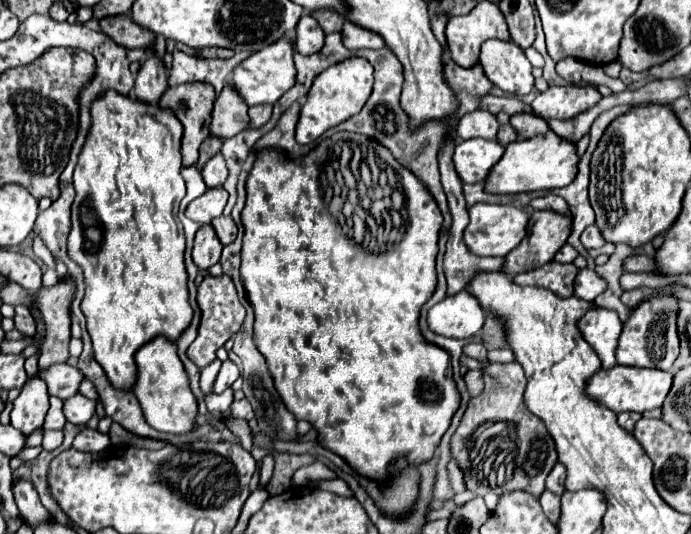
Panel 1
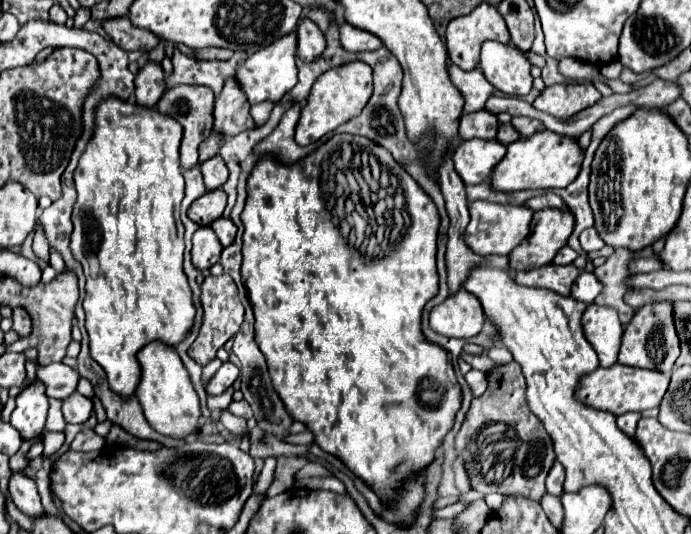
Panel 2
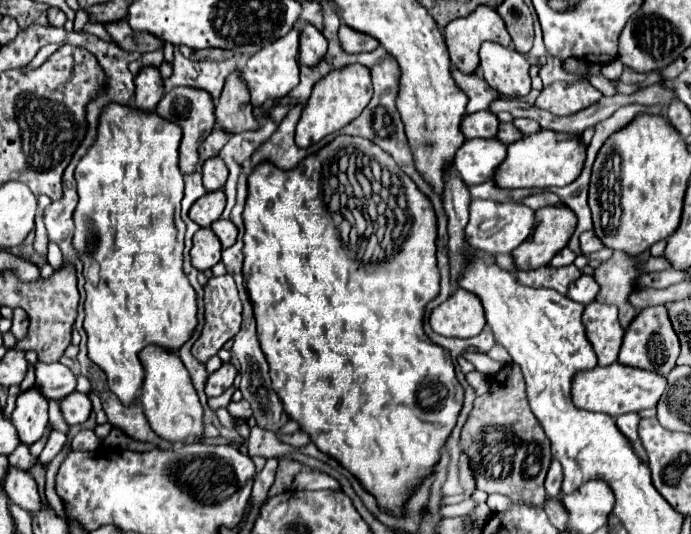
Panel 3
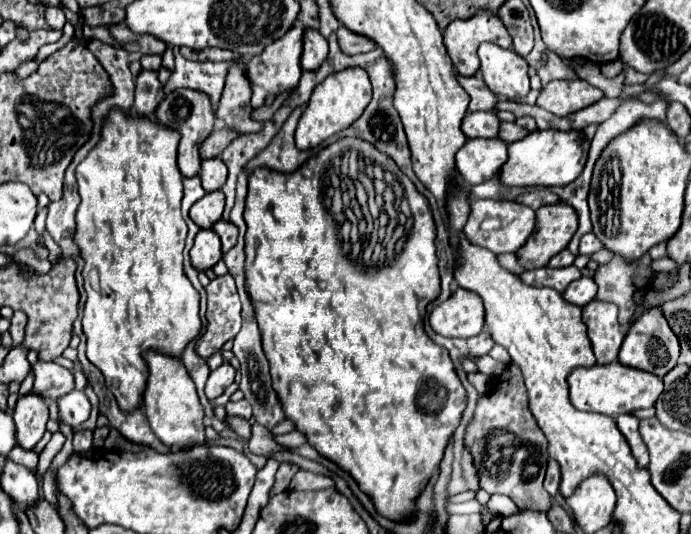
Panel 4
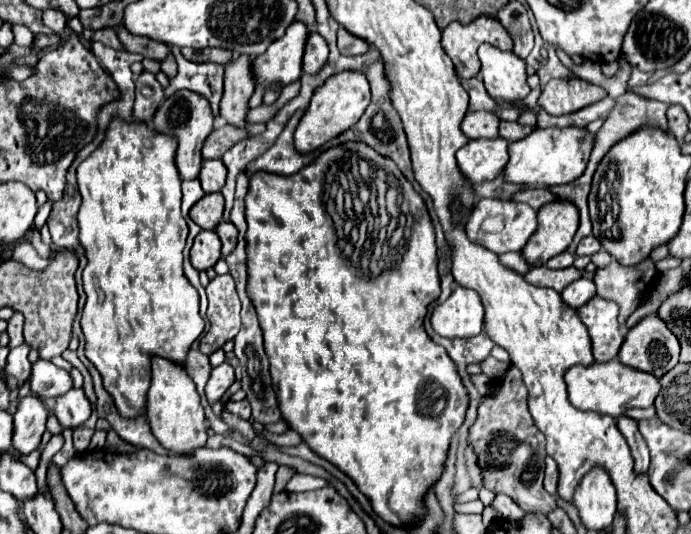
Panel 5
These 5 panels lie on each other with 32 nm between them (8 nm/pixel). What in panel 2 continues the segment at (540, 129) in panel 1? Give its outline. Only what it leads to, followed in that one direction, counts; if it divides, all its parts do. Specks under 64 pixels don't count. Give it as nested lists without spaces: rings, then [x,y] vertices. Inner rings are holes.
[[[514,118],[512,120],[512,126],[516,126],[516,130],[526,138],[526,136],[532,136],[540,130],[544,130],[544,126],[538,122],[538,120],[532,120],[532,118]]]

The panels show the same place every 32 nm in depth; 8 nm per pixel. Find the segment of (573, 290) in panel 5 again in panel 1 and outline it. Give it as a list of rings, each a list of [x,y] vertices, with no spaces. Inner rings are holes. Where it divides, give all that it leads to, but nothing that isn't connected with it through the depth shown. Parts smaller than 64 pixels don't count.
[[[588,268],[580,270],[574,282],[574,296],[586,302],[592,302],[602,292],[604,292],[604,280],[600,280],[600,276],[596,276],[594,270],[588,270]]]

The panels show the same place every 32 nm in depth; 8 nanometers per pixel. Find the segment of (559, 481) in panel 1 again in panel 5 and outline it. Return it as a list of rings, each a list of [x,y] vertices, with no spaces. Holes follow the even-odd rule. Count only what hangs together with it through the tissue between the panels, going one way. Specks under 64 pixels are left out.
[[[548,456],[548,458],[546,458],[546,478],[544,478],[544,488],[548,490],[548,494],[556,496],[556,484],[558,484],[558,466],[556,466],[556,462]]]

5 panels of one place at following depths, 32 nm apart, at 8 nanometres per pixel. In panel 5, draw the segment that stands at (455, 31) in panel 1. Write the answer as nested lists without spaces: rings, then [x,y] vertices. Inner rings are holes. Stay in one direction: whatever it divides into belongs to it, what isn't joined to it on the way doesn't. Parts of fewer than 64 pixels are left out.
[[[480,16],[480,20],[474,20],[466,26],[448,24],[448,28],[444,28],[442,48],[454,62],[458,78],[470,80],[480,72],[480,60],[476,52],[484,42],[506,52],[512,50],[512,38],[508,32],[504,32],[498,20],[484,20],[484,16]]]

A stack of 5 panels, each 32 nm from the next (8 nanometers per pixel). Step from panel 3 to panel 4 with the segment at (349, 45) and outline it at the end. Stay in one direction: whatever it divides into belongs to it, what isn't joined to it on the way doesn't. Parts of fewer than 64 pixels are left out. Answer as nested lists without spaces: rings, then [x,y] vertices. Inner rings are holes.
[[[344,26],[338,28],[338,44],[340,44],[340,50],[350,56],[370,52],[372,48],[376,48],[376,44],[372,44],[372,40],[364,40],[364,36],[356,36],[354,32],[348,32]]]

